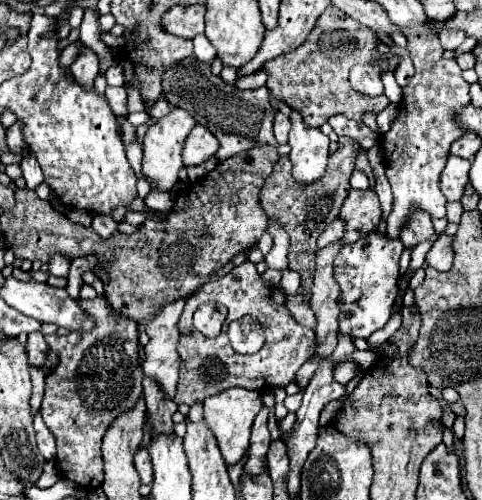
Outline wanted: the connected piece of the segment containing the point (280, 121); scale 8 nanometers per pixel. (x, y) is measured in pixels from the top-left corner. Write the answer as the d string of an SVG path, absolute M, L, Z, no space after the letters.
M278 112L276 118L274 118L274 134L276 134L276 140L278 140L280 144L286 144L288 130L290 130L290 118L284 116L282 112Z

